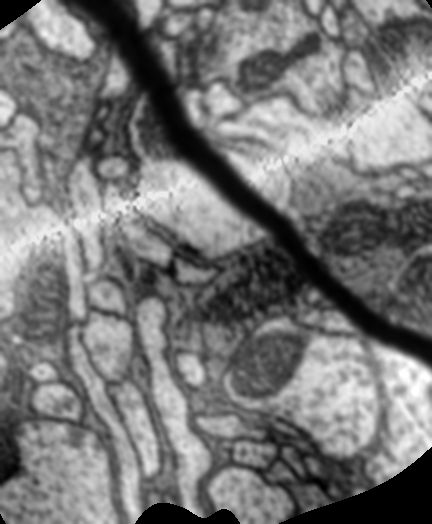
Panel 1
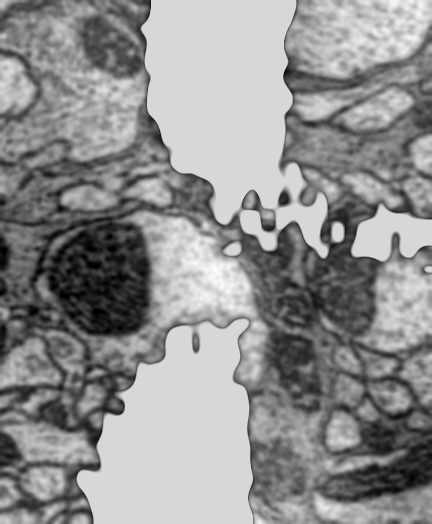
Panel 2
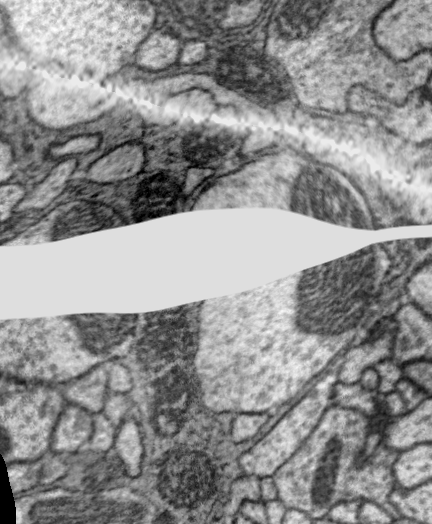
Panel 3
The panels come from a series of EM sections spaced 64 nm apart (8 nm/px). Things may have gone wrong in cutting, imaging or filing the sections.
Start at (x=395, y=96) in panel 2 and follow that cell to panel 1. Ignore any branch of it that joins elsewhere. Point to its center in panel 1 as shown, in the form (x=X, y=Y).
(x=132, y=407)

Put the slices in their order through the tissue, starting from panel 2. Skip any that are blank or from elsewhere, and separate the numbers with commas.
2, 3, 1

